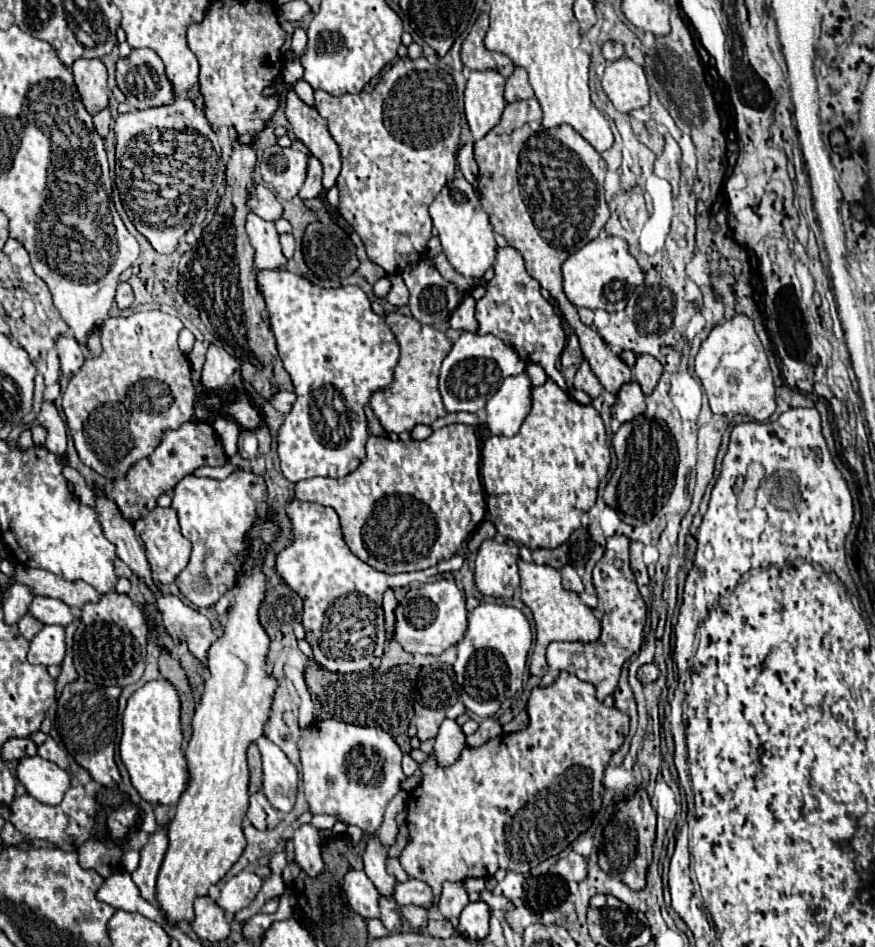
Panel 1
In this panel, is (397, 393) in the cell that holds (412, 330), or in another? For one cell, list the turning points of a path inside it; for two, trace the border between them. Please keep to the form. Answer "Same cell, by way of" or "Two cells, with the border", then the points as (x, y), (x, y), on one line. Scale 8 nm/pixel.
Same cell, by way of (417, 386)

